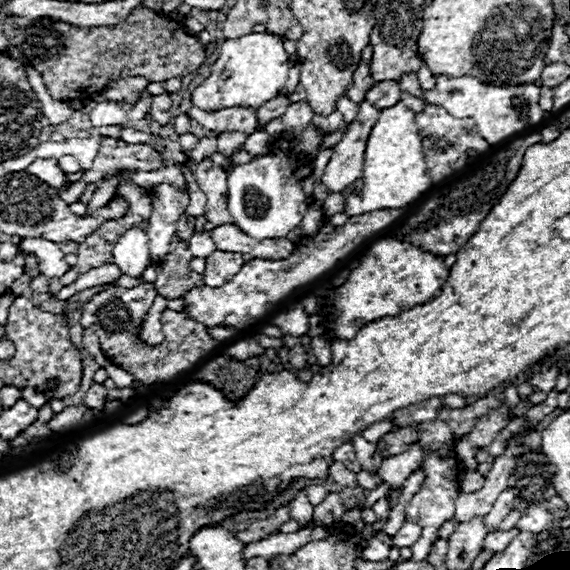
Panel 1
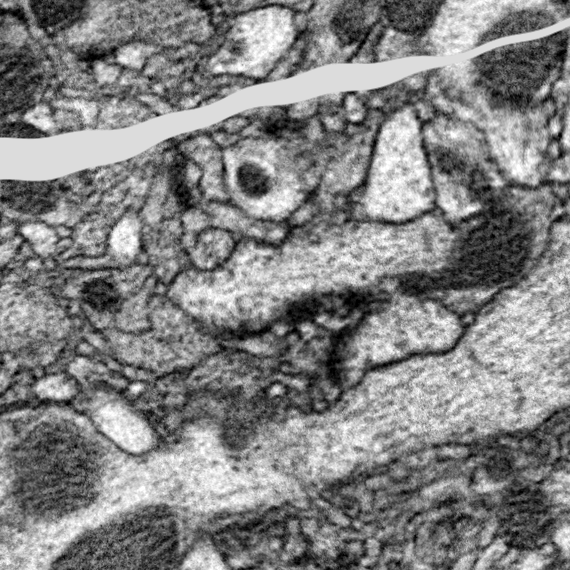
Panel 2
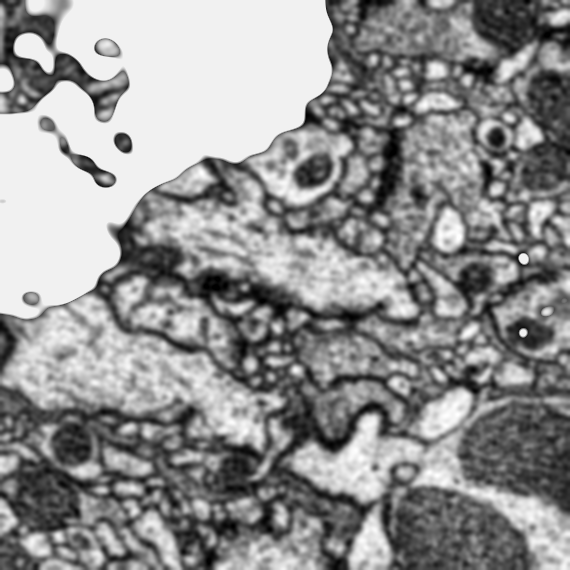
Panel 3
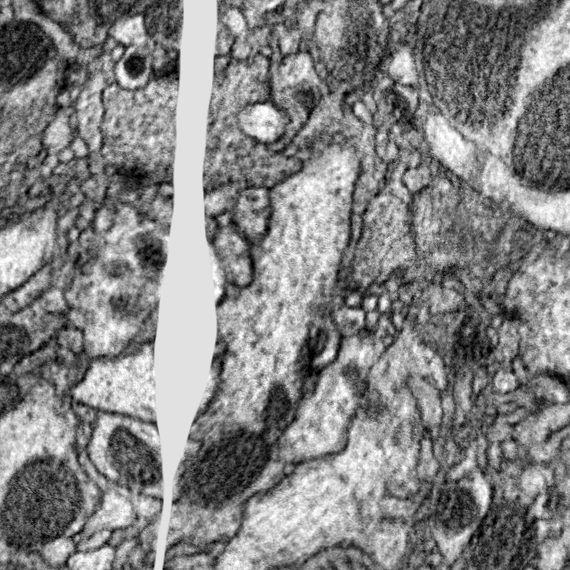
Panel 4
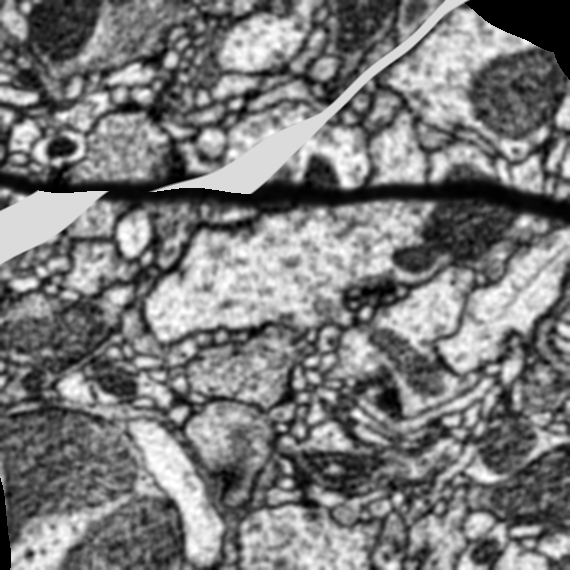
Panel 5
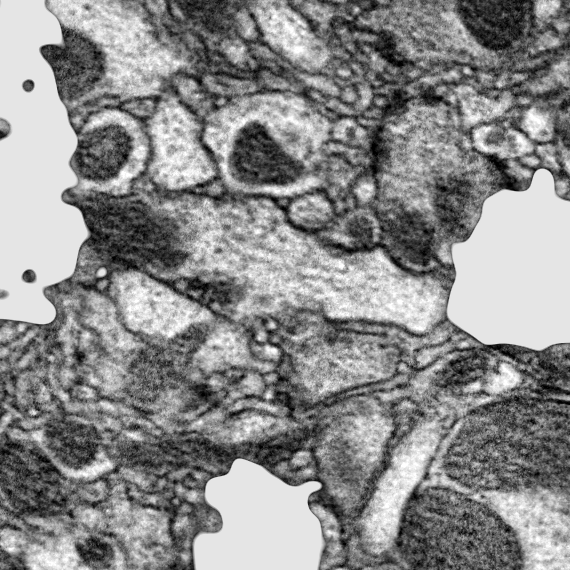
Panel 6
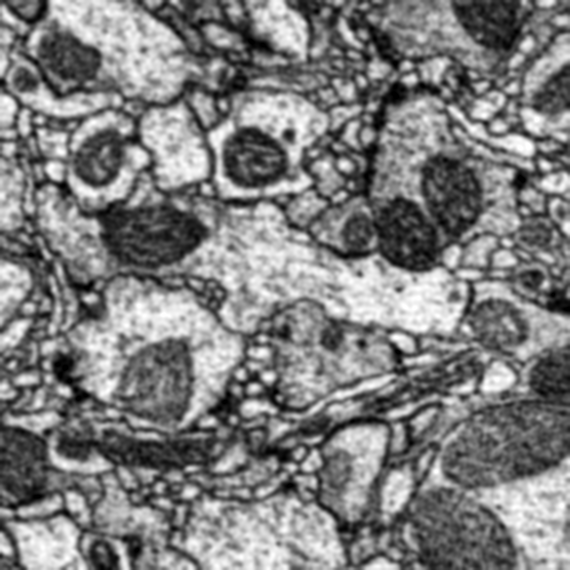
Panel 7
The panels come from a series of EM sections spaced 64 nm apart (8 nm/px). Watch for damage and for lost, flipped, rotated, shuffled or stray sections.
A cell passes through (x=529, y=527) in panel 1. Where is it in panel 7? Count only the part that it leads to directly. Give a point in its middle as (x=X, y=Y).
(x=1, y=543)

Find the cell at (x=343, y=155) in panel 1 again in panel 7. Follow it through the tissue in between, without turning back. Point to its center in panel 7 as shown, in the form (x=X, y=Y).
(x=264, y=264)

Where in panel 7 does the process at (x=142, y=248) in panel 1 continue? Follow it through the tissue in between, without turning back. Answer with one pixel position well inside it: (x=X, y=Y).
(x=452, y=254)

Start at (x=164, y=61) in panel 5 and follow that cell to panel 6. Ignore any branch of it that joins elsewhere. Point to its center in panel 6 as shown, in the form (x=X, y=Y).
(x=377, y=61)

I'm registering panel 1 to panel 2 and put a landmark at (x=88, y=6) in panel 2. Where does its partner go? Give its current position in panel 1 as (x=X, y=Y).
(x=75, y=42)

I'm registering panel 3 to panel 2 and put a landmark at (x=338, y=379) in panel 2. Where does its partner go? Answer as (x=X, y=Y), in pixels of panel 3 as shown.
(x=235, y=360)

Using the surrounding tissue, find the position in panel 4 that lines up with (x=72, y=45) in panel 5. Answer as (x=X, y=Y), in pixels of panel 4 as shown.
(x=34, y=68)

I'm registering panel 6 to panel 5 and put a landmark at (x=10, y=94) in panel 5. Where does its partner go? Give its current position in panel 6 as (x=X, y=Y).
(x=550, y=82)

